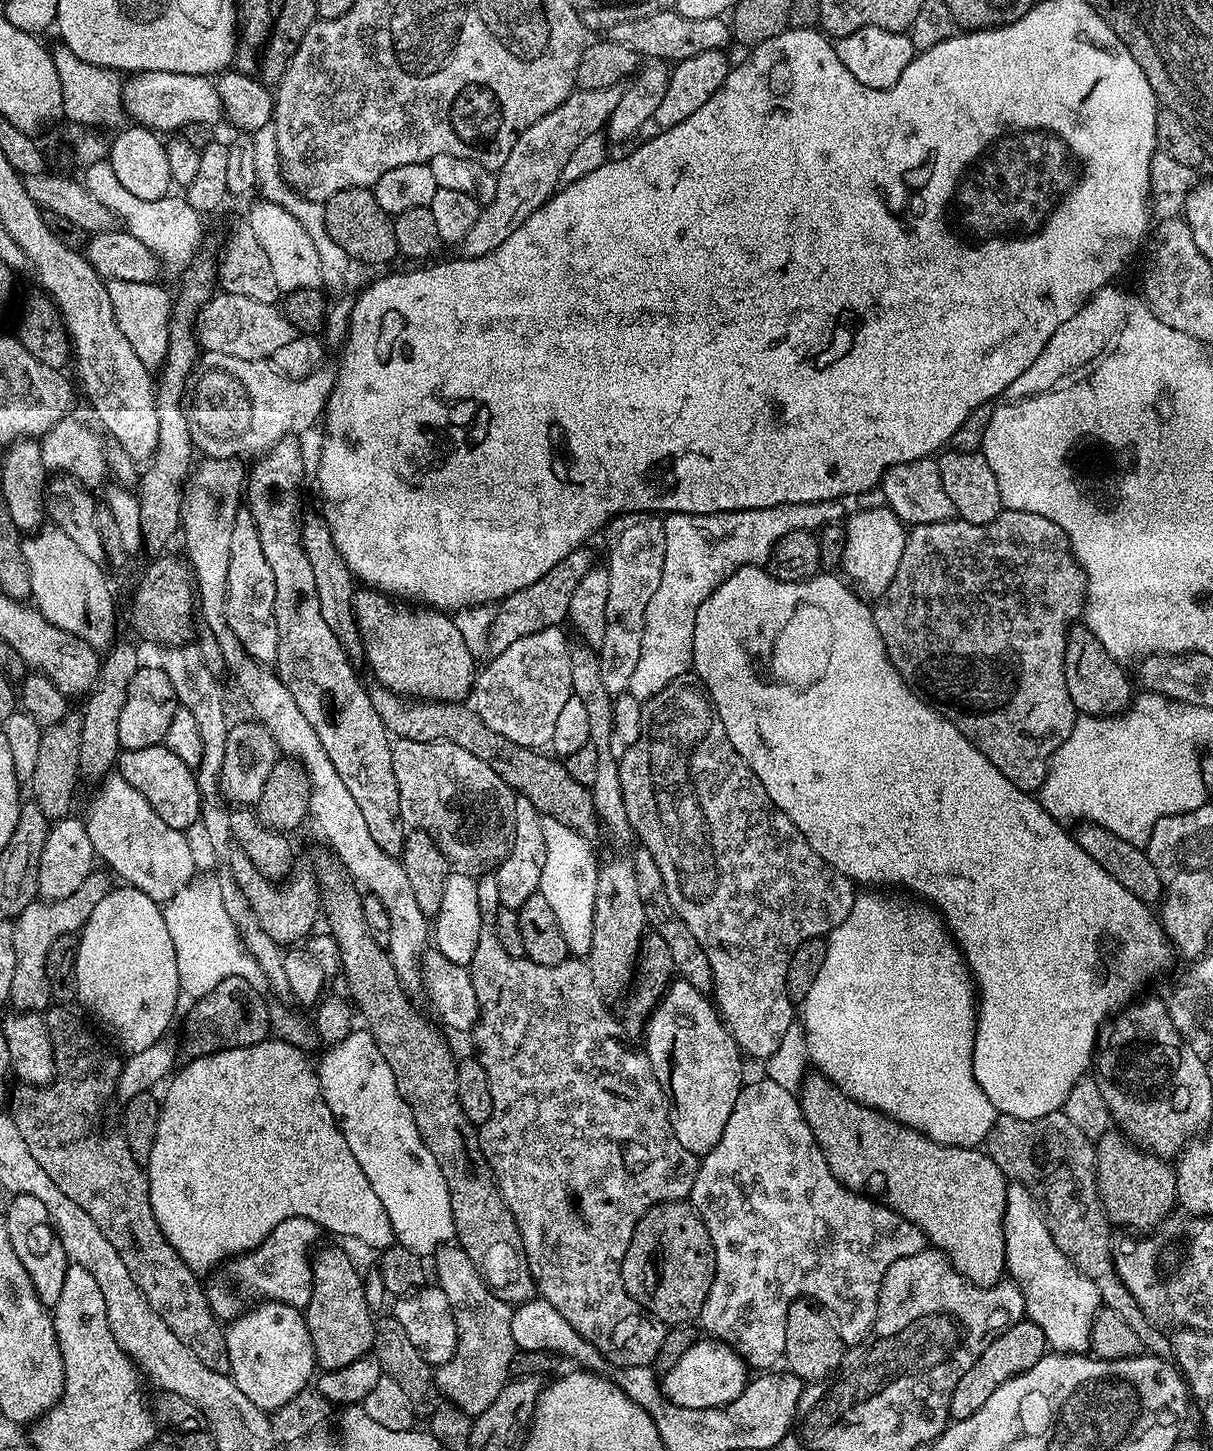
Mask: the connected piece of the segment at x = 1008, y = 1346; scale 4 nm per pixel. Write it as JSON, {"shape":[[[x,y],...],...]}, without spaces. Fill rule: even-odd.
{"shape":[[[1017,1320],[998,1338],[994,1338],[994,1342],[990,1342],[990,1346],[986,1346],[986,1350],[982,1350],[982,1354],[972,1363],[970,1370],[958,1378],[958,1386],[954,1386],[954,1394],[950,1398],[949,1417],[952,1420],[970,1418],[970,1414],[975,1414],[984,1405],[986,1398],[990,1398],[990,1394],[1002,1386],[1002,1382],[1030,1370],[1030,1366],[1037,1364],[1046,1355],[1047,1348],[1046,1338],[1033,1320]]]}

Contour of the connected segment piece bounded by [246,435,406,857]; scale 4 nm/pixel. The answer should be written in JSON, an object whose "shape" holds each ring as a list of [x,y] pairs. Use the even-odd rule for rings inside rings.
{"shape":[[[295,435],[284,436],[278,443],[265,452],[251,465],[246,476],[246,508],[254,518],[254,526],[258,526],[258,538],[262,541],[262,550],[266,553],[266,562],[274,573],[274,618],[278,622],[278,650],[274,661],[274,671],[280,680],[294,694],[294,702],[298,702],[298,710],[314,726],[314,734],[318,734],[318,742],[322,742],[322,750],[334,762],[334,770],[338,770],[338,778],[350,790],[354,802],[358,802],[358,810],[362,810],[366,826],[378,847],[391,856],[399,857],[404,849],[406,825],[400,816],[398,806],[398,782],[392,769],[392,746],[390,733],[384,727],[382,718],[378,718],[378,710],[374,710],[369,689],[360,685],[360,680],[348,662],[345,645],[334,638],[334,630],[326,626],[322,619],[322,610],[318,610],[318,590],[314,586],[314,570],[310,566],[310,558],[306,558],[306,550],[302,546],[302,526],[304,525],[304,504],[300,501],[300,487],[304,484],[304,452]]]}

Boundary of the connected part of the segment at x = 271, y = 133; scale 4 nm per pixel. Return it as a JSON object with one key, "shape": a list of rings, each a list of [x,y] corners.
{"shape":[[[274,122],[265,124],[259,128],[258,131],[253,133],[253,140],[255,142],[254,150],[254,166],[255,166],[255,178],[256,188],[261,193],[259,195],[274,204],[278,204],[290,212],[302,226],[304,230],[308,232],[314,246],[316,246],[316,252],[318,252],[318,258],[321,262],[321,278],[322,284],[327,288],[334,288],[333,290],[341,289],[345,285],[345,278],[348,274],[350,266],[352,266],[351,256],[346,254],[345,250],[334,243],[329,236],[329,232],[325,226],[325,210],[321,201],[306,199],[304,196],[297,196],[296,192],[289,186],[284,180],[284,174],[280,166],[280,155],[278,154],[278,142],[277,142],[277,126]]]}

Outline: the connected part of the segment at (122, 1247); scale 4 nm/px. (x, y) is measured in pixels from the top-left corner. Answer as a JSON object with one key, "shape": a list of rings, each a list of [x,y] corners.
{"shape":[[[52,1006],[47,1009],[44,1024],[50,1034],[50,1042],[54,1046],[54,1062],[56,1076],[49,1084],[40,1088],[33,1084],[17,1083],[10,1092],[10,1115],[18,1126],[18,1134],[22,1134],[26,1146],[30,1146],[30,1154],[34,1154],[34,1162],[50,1174],[54,1186],[66,1194],[106,1234],[110,1246],[118,1250],[118,1258],[126,1262],[126,1270],[130,1270],[130,1278],[138,1282],[138,1290],[146,1294],[150,1306],[182,1338],[182,1342],[202,1362],[202,1366],[210,1366],[210,1370],[218,1370],[223,1376],[231,1373],[230,1354],[226,1350],[225,1329],[221,1321],[212,1313],[208,1305],[208,1296],[201,1277],[182,1262],[178,1250],[166,1242],[158,1222],[154,1218],[154,1210],[150,1206],[150,1190],[148,1189],[148,1173],[130,1154],[130,1146],[126,1138],[119,1131],[108,1132],[105,1136],[96,1136],[96,1123],[100,1120],[100,1111],[108,1104],[108,1099],[116,1096],[116,1083],[120,1077],[121,1057],[116,1057],[78,1017],[67,1012],[67,1007]]]}

